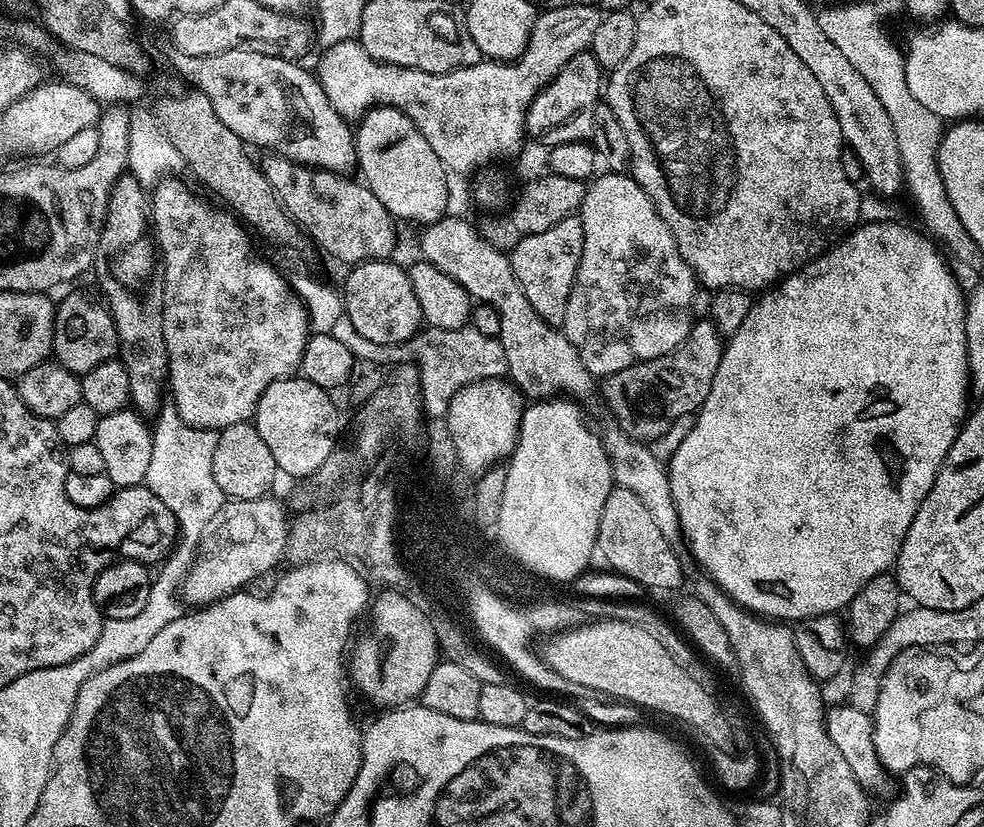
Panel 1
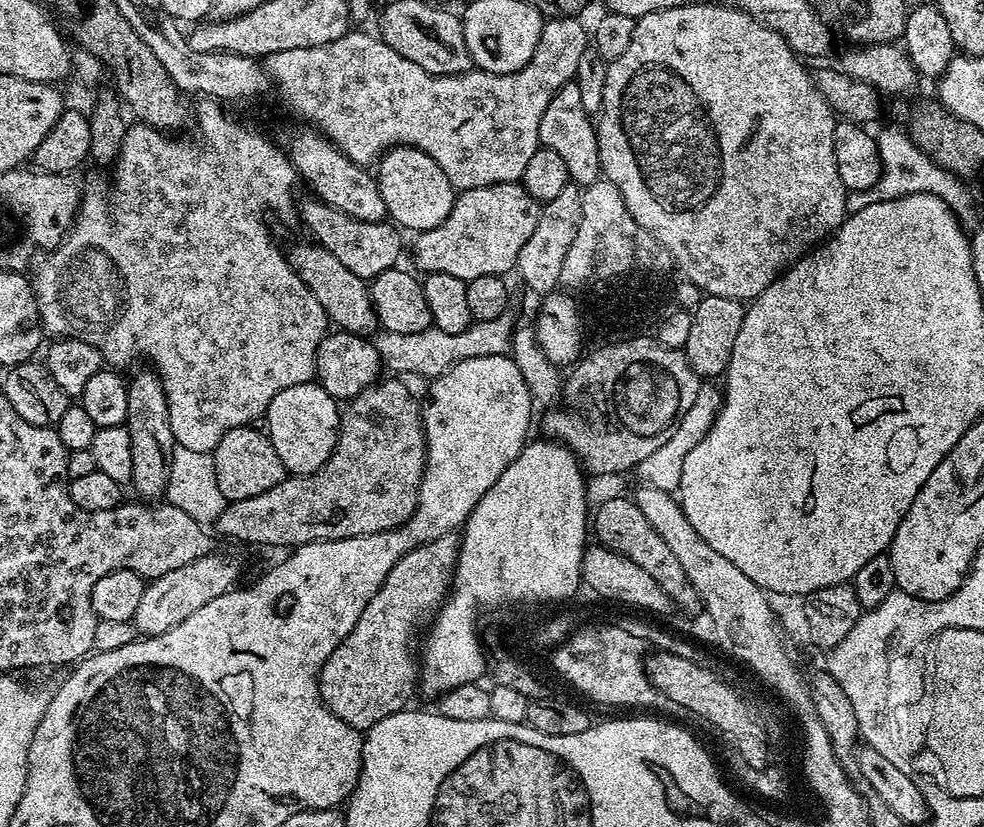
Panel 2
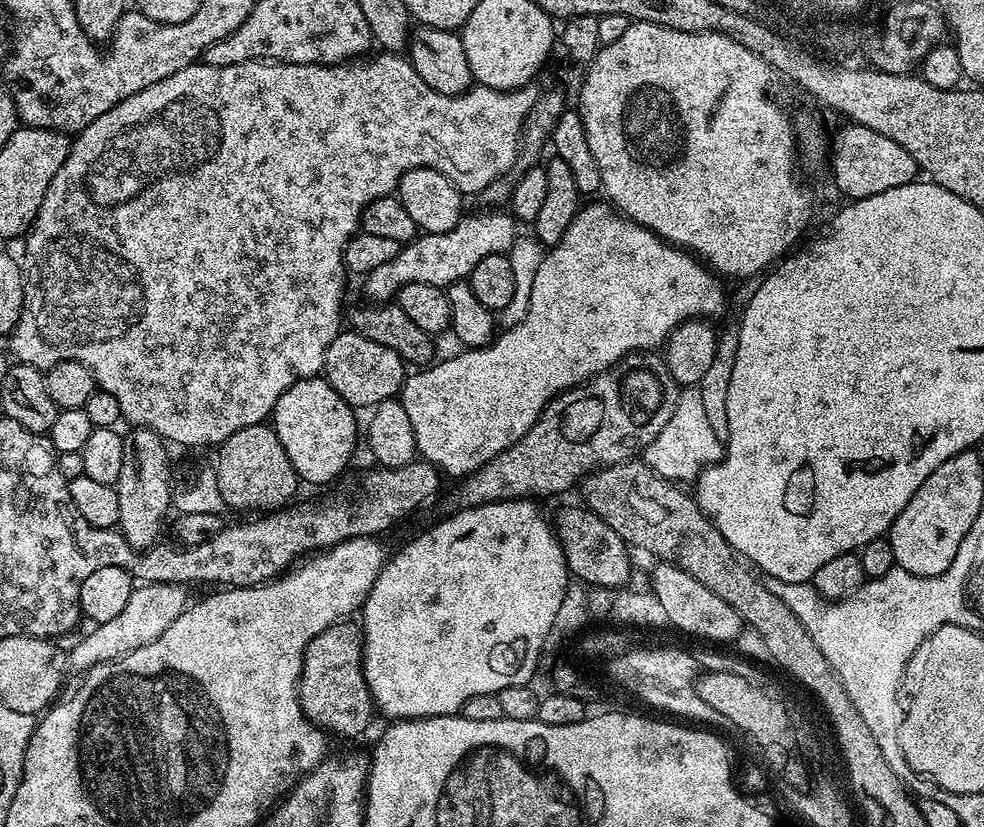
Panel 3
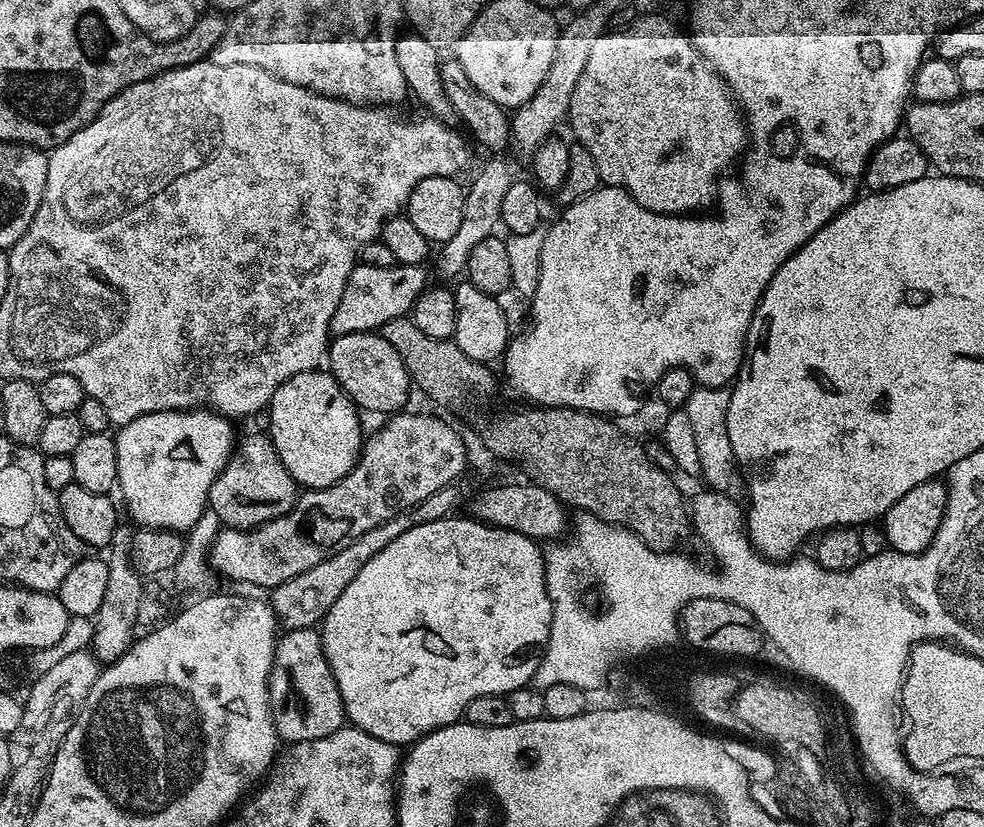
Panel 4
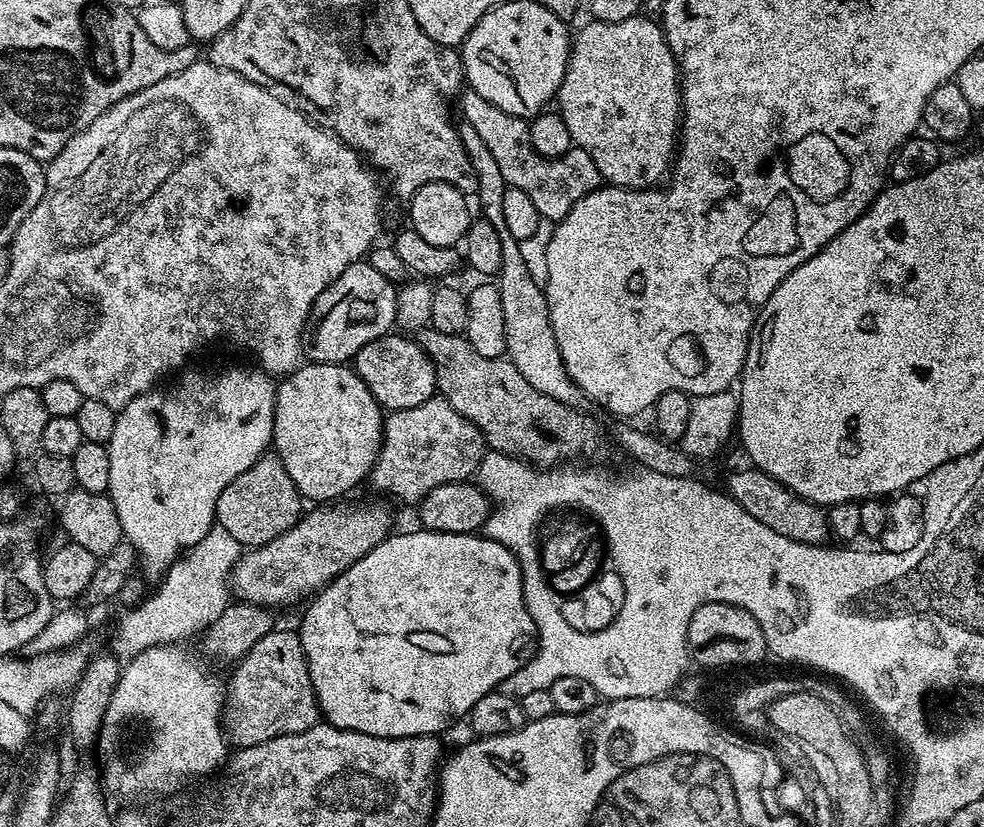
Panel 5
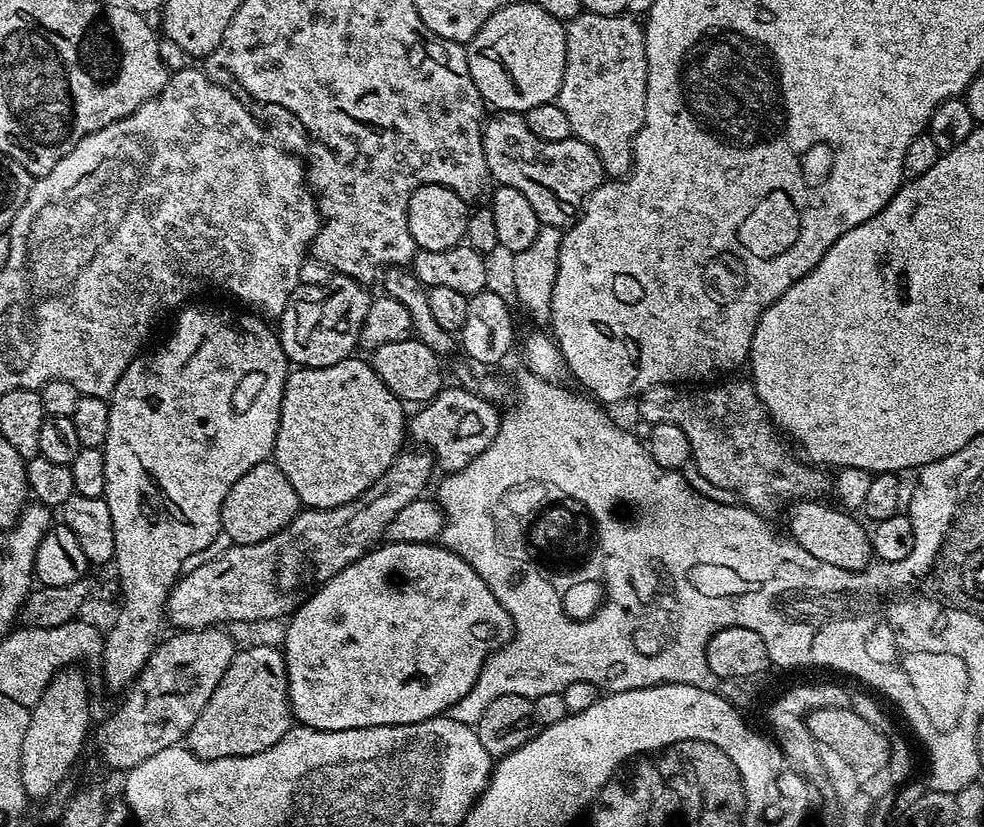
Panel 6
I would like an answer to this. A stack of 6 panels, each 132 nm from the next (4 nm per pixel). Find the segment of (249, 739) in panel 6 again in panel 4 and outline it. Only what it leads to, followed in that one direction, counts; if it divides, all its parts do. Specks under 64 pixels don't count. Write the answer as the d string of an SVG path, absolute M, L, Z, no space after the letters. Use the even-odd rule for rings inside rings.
M316 628L287 630L276 641L276 659L272 662L272 672L268 675L268 687L274 693L274 719L276 735L289 745L298 742L310 742L318 738L326 738L338 729L345 727L344 703L342 694L338 694L338 682L334 682L334 674L324 657L320 645L320 633Z

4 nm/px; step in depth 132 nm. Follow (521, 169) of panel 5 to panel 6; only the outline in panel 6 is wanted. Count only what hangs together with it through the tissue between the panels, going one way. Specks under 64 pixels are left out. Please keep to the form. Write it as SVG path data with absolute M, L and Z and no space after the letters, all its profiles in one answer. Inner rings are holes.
M497 111L492 115L484 121L484 157L493 181L522 193L534 214L538 214L541 225L561 230L571 228L590 194L606 179L596 151L575 138L562 142L534 138L519 112Z

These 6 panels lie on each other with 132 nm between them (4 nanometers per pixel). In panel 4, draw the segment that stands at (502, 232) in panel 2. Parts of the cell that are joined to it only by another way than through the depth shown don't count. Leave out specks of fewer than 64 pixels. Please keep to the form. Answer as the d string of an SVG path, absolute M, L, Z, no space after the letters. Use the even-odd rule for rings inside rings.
M363 262L357 263L342 290L342 298L338 298L338 310L334 310L331 335L337 337L355 332L375 332L394 318L408 316L414 302L429 283L424 270L419 264L370 266Z

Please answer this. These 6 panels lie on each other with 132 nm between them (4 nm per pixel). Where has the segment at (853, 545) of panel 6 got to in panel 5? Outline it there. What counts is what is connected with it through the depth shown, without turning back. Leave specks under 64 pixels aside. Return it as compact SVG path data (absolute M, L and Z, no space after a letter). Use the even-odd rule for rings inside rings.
M747 467L730 473L724 488L748 514L753 515L758 522L776 534L781 534L782 537L790 538L792 541L823 545L829 539L827 513L819 505L794 495L789 488L782 486L777 479L760 468Z

